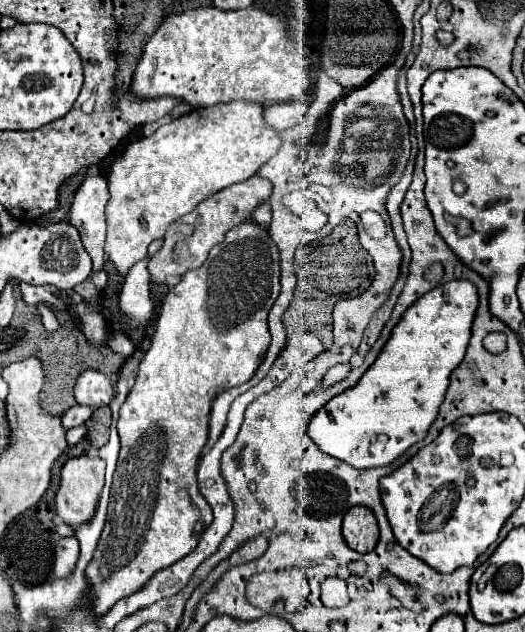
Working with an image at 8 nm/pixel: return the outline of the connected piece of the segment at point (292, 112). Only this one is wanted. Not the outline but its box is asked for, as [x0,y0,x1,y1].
[265,102,307,132]

